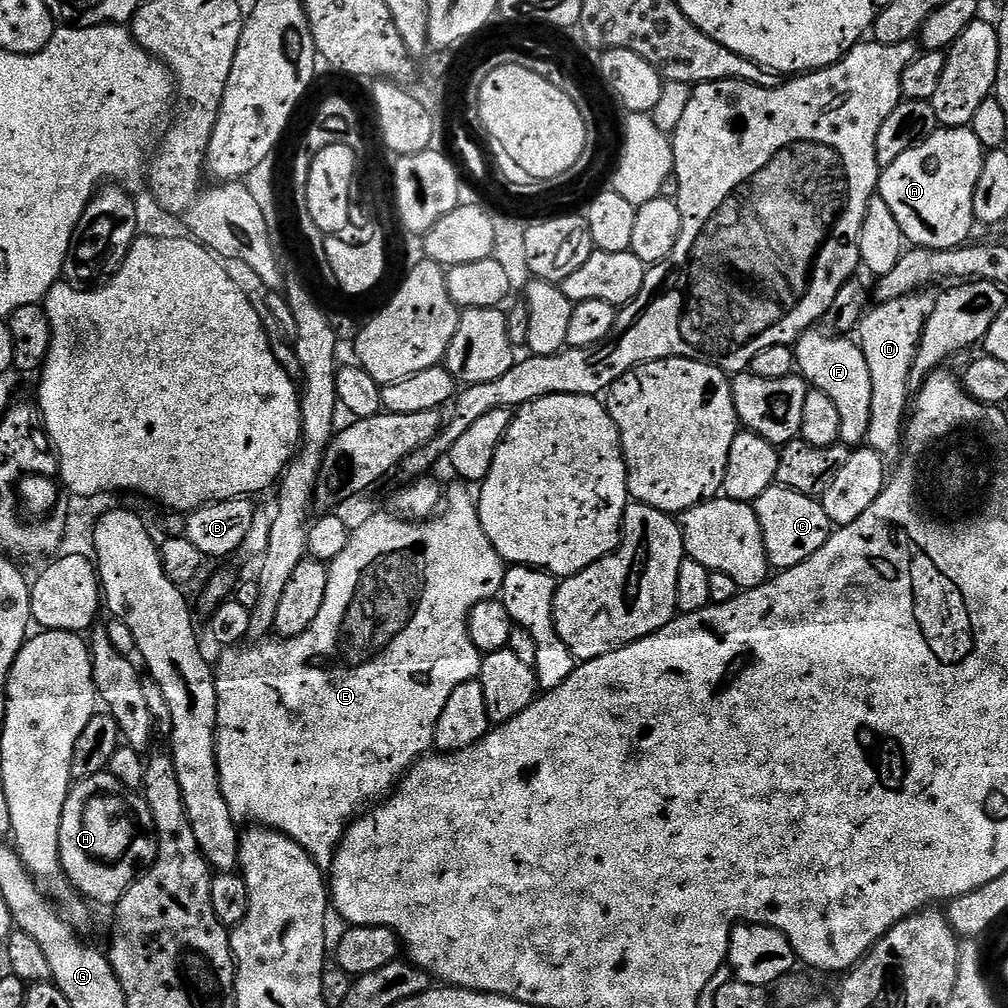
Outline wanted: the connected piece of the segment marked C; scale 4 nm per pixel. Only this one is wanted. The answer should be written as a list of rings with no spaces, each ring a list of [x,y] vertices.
[[[773,486],[754,501],[754,507],[762,526],[768,562],[773,569],[793,568],[806,562],[806,558],[822,550],[824,543],[832,537],[834,526],[817,497],[798,494],[798,490]]]

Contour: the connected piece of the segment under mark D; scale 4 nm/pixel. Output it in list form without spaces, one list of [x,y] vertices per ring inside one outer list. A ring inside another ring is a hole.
[[[918,290],[892,302],[875,305],[861,317],[856,327],[858,346],[866,358],[873,383],[870,426],[865,441],[886,458],[896,453],[899,447],[901,449],[903,443],[903,429],[912,396],[908,389],[909,372],[921,342],[922,330],[936,305],[936,297],[933,291]]]

